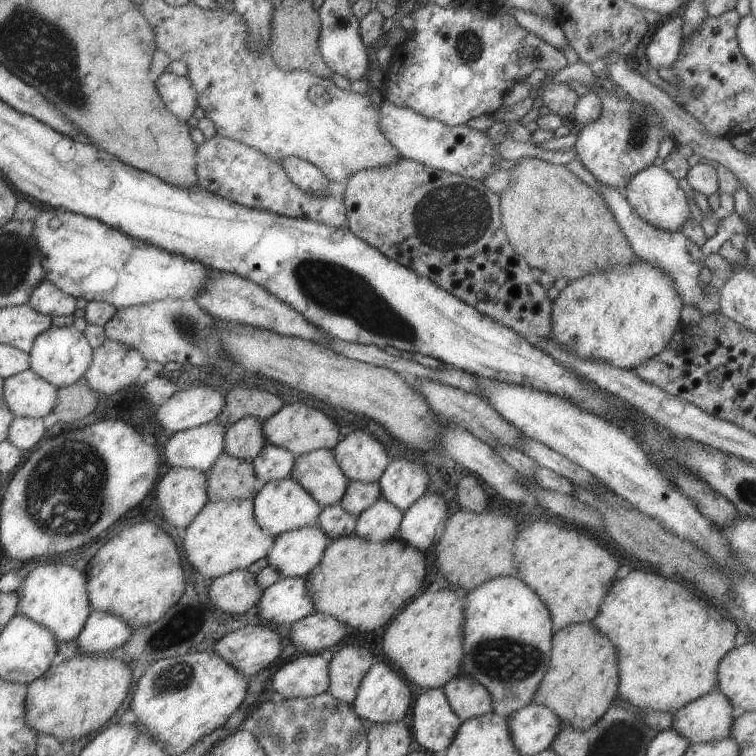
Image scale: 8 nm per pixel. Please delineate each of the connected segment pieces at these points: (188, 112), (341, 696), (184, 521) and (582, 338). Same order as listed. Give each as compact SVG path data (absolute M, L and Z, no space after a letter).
M171 72L162 74L154 86L171 114L184 122L193 116L198 107L198 98L187 75L177 76Z
M348 644L334 653L329 664L329 694L337 701L353 704L364 676L374 664L370 650Z
M172 467L158 484L156 504L168 525L188 527L210 501L206 473Z
M639 257L636 262L632 262L632 264L628 264L628 266L612 266L610 270L596 272L592 275L588 274L583 278L578 278L577 280L569 282L568 286L560 292L560 295L554 301L554 306L552 306L552 334L550 334L548 338L550 338L550 340L554 340L558 346L564 346L568 352L578 354L580 358L604 360L604 362L612 364L615 368L635 370L636 366L638 366L640 362L644 362L644 360L648 360L648 358L652 359L652 356L656 356L656 354L662 352L662 350L668 346L670 340L674 337L674 334L676 334L676 330L682 328L681 314L684 302L682 302L682 298L680 298L680 294L676 292L676 288L674 288L674 286L676 286L676 284L674 284L674 280L672 280L668 274L664 274L662 270L658 270L658 268L650 266L648 262L645 262Z

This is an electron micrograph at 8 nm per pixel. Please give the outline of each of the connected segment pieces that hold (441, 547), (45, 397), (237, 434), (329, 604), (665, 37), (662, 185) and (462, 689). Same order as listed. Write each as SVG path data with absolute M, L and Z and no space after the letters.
M460 509L445 521L436 546L436 564L450 585L460 586L468 592L497 577L517 577L516 538L520 524L510 520L508 514L482 512L475 514Z
M26 370L4 379L4 400L14 417L43 418L58 404L59 388Z
M252 416L234 422L225 432L224 451L239 460L252 461L265 445L263 424Z
M356 534L338 538L324 552L318 566L305 578L308 594L314 598L314 612L334 616L354 632L372 632L388 625L396 610L416 596L426 576L425 552L404 540L370 542Z
M678 13L666 19L652 36L652 42L648 44L647 59L654 70L671 67L672 62L676 62L683 50L683 25L681 13Z
M652 164L638 172L636 176L632 176L624 194L628 203L640 218L644 218L648 224L652 224L652 226L661 230L681 232L686 222L692 219L688 198L684 190L680 188L679 181L662 166Z
M462 673L443 688L450 707L462 722L493 712L492 696L472 676Z

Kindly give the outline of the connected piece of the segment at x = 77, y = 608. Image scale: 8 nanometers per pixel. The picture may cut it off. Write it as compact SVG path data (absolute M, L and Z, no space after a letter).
M51 561L34 568L27 574L24 588L18 592L18 596L20 604L17 614L46 626L59 644L77 639L93 611L88 599L88 578L84 571L80 572L74 567L73 562Z

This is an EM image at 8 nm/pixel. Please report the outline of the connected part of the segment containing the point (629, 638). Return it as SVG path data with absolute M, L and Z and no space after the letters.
M632 569L626 578L616 581L612 590L608 590L598 616L591 624L608 636L616 648L620 697L642 711L650 708L651 711L674 714L686 704L716 690L718 664L728 652L734 650L738 634L736 624L724 614L730 613L716 608L708 598L686 588L681 579L674 582L656 572Z

